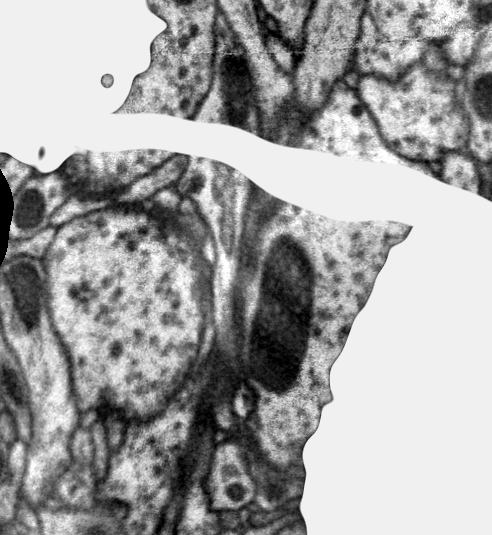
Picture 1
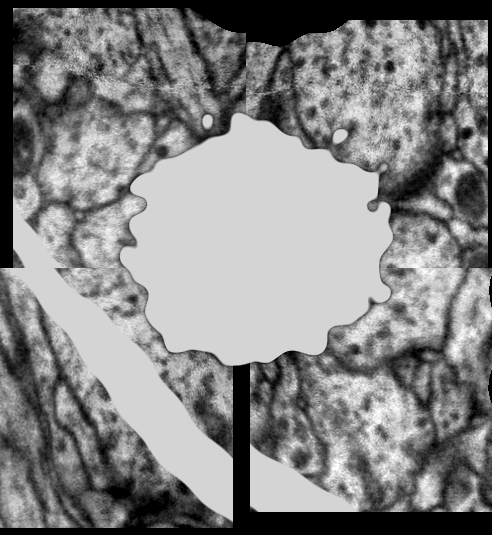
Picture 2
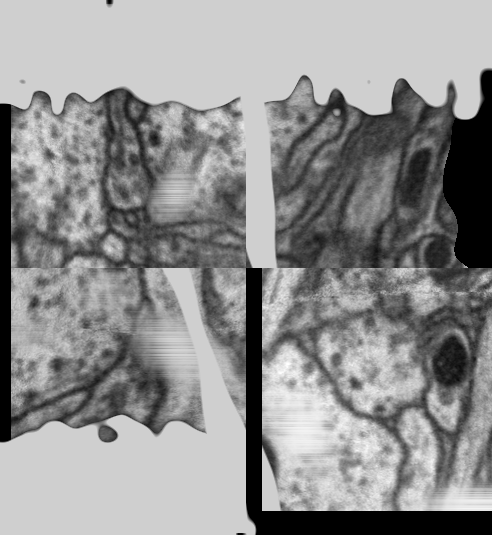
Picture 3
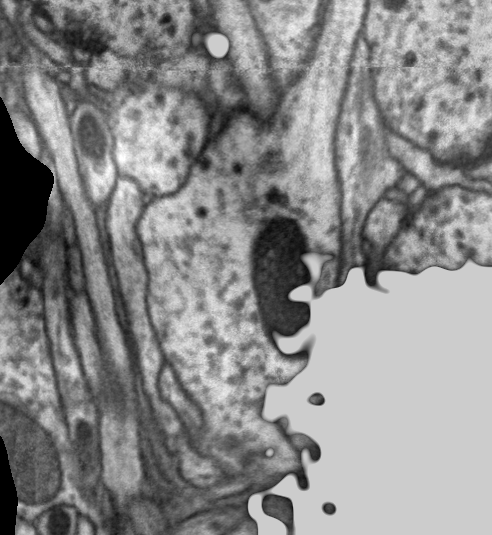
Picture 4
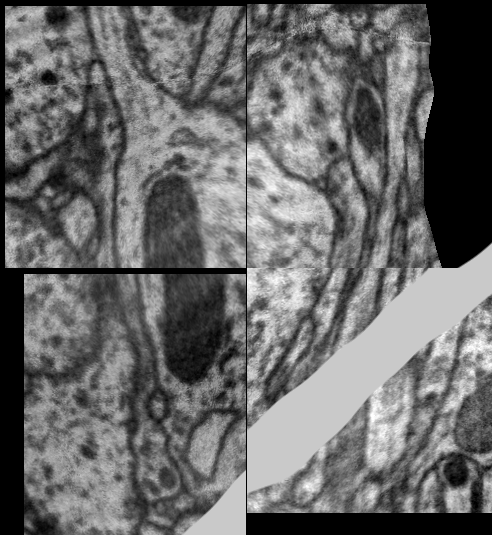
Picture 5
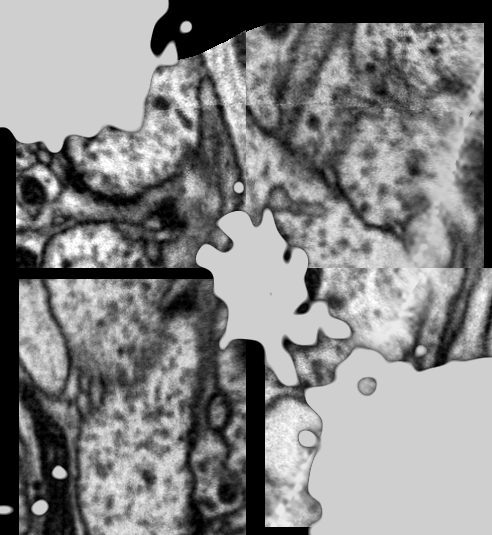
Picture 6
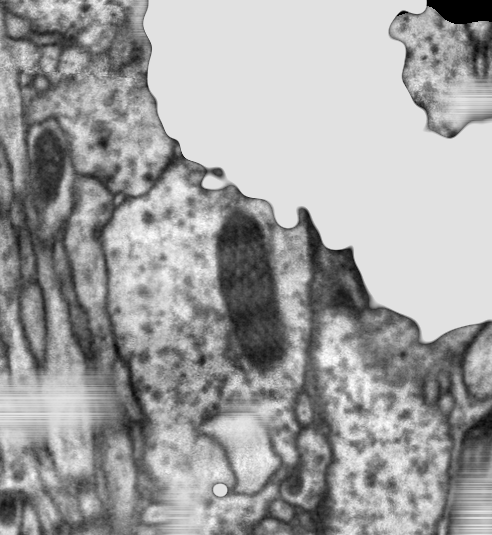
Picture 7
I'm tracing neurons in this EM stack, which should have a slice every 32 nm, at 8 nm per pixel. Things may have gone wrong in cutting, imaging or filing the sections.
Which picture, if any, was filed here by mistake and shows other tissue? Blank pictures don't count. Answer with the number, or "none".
none

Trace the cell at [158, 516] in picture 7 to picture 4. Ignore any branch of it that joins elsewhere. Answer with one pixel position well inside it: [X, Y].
[237, 485]

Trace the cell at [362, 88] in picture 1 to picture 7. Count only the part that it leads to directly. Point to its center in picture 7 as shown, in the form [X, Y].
[114, 131]

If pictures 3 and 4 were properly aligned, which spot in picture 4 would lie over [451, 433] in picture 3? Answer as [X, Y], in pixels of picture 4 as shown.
[97, 200]

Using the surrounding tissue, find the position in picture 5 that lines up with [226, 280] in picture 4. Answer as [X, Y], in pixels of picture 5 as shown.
[236, 260]

